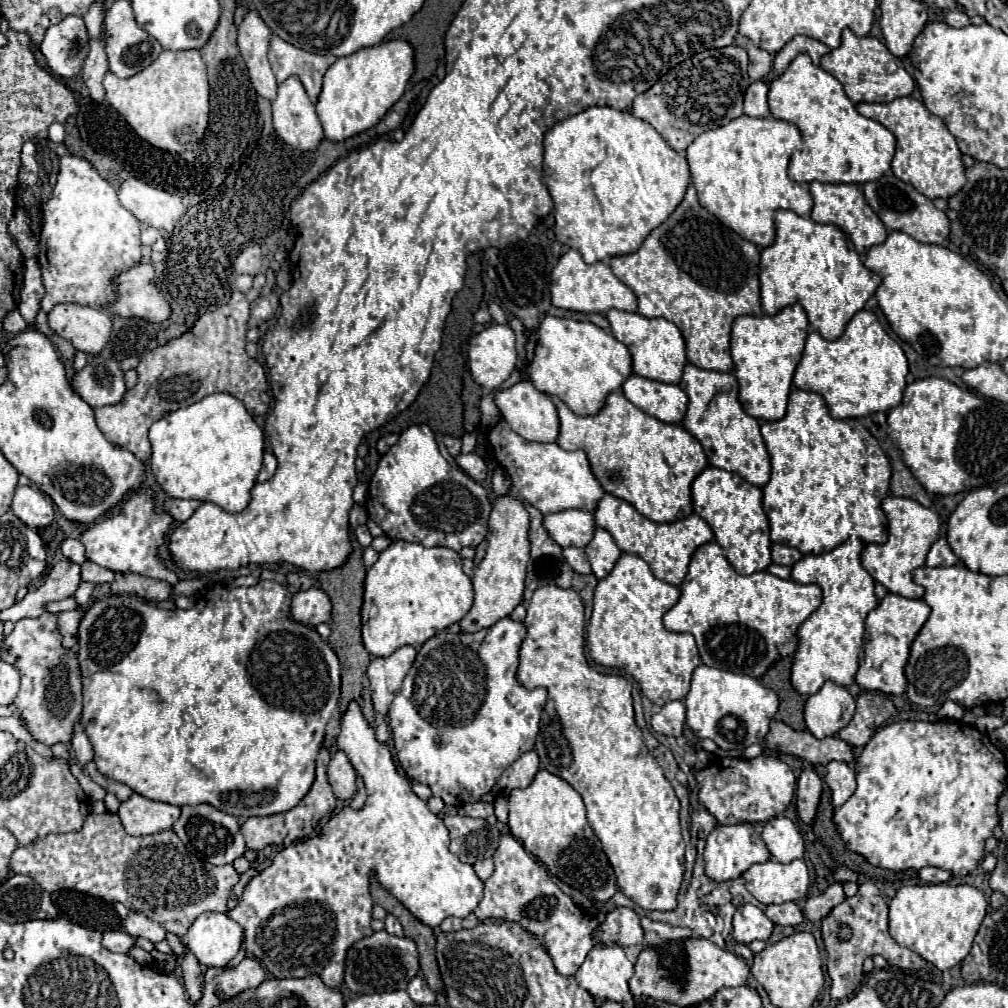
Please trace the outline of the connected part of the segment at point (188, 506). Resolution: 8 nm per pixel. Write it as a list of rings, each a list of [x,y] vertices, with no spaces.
[[[168,500],[168,502],[164,504],[164,510],[166,510],[168,514],[172,514],[174,520],[186,522],[200,504],[202,504],[200,500]]]

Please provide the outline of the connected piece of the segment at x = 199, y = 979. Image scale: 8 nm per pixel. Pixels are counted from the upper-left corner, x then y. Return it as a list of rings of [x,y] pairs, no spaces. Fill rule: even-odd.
[[[186,948],[186,956],[182,962],[182,978],[184,978],[184,986],[188,990],[190,1002],[192,1006],[198,1006],[200,998],[202,998],[202,984],[204,984],[204,976],[200,970],[200,964],[196,960],[196,956]]]

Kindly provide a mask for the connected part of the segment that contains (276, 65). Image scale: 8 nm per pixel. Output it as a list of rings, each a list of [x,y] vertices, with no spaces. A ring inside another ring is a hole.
[[[272,36],[268,58],[270,58],[270,66],[276,74],[276,80],[284,82],[290,76],[298,76],[304,90],[308,92],[312,104],[318,102],[324,72],[336,60],[336,56],[322,56],[322,54],[310,54],[306,50],[300,50],[300,48],[284,42],[278,36]]]

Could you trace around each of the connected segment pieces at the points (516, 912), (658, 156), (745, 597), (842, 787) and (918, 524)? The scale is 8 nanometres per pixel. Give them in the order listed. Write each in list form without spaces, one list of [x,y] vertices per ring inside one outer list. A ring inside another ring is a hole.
[[[512,834],[500,836],[500,846],[494,852],[494,864],[494,874],[484,882],[484,898],[474,910],[477,918],[480,921],[500,918],[520,922],[524,928],[546,942],[546,950],[560,974],[576,974],[588,950],[600,944],[600,922],[594,916],[582,912],[574,904],[574,900],[550,880],[550,876],[546,874],[546,866],[532,858],[532,854],[528,854],[526,848]]]
[[[592,106],[550,128],[544,136],[544,184],[554,200],[556,238],[582,252],[584,262],[594,264],[614,256],[632,254],[644,238],[660,226],[682,202],[690,184],[688,162],[644,120],[608,106]]]
[[[708,542],[694,552],[680,600],[664,614],[664,626],[692,634],[706,666],[762,678],[774,662],[798,650],[798,628],[818,610],[822,598],[822,588],[816,584],[782,580],[770,572],[740,576],[724,558],[720,544]]]
[[[830,762],[826,766],[826,784],[832,790],[832,804],[840,808],[856,790],[856,776],[854,768],[846,762]]]
[[[888,496],[882,502],[882,510],[888,518],[888,542],[886,544],[866,544],[862,550],[862,566],[866,572],[880,582],[882,586],[888,588],[888,592],[904,596],[904,598],[922,598],[924,588],[914,584],[912,572],[920,566],[924,566],[926,554],[930,546],[936,542],[938,532],[940,532],[940,518],[934,510],[924,508],[916,500],[910,498],[898,498],[898,496]]]

